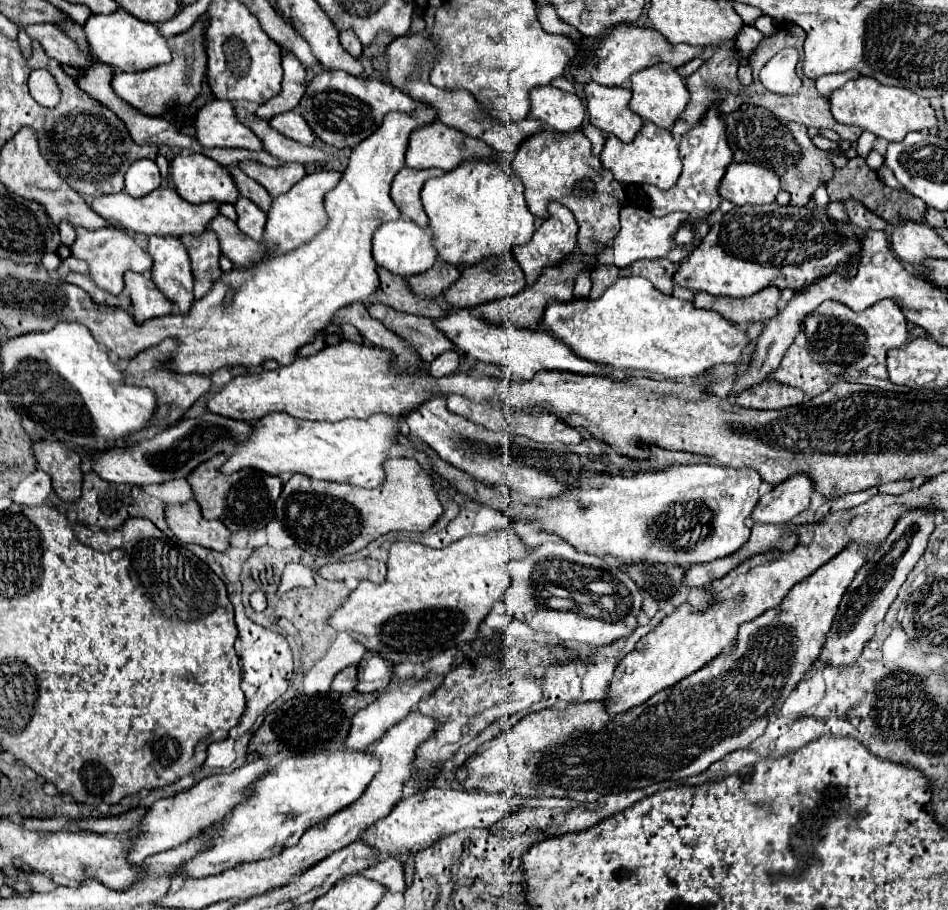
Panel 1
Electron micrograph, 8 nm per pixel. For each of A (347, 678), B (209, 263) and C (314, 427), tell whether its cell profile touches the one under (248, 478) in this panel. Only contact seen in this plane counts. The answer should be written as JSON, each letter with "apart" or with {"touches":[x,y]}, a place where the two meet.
{"A":"apart","B":"apart","C":{"touches":[245,467]}}

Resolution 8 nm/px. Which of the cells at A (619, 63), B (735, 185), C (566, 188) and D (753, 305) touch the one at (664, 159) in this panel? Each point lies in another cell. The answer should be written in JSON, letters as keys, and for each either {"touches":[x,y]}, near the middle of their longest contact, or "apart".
{"A":"apart","B":"apart","C":{"touches":[611,172]},"D":"apart"}

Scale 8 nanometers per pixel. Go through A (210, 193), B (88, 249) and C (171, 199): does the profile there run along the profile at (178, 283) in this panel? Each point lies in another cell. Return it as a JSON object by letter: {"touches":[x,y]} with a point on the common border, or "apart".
{"A":"apart","B":{"touches":[151,259]},"C":{"touches":[164,235]}}

